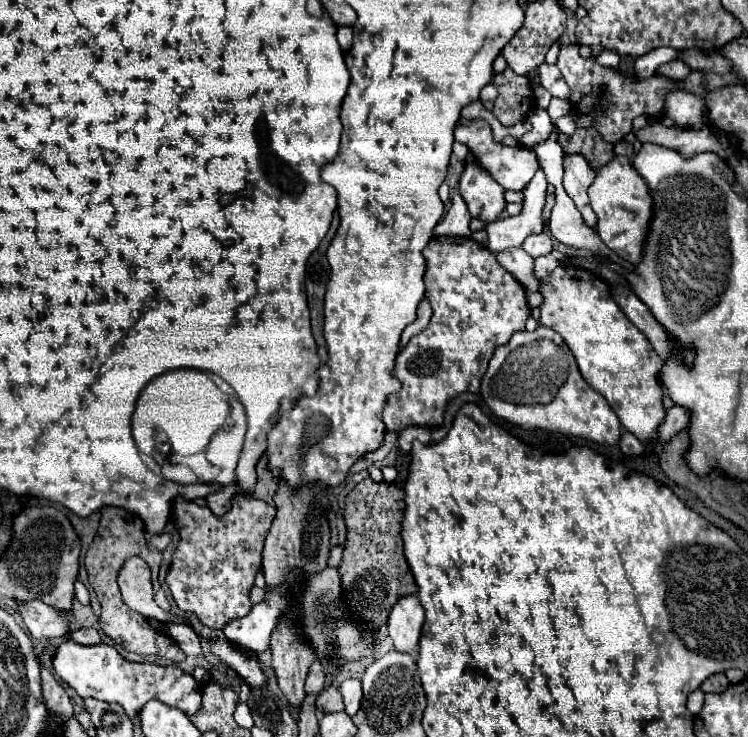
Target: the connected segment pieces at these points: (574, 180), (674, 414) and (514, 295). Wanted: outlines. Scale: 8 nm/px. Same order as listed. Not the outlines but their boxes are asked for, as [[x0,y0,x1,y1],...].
[[564,155,598,227],[660,405,690,441],[384,237,530,433]]

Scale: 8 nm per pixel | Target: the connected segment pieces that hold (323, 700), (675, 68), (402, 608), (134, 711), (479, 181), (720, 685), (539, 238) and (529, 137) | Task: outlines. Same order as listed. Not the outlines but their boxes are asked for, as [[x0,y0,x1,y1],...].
[[316,687,344,713],[656,59,692,81],[386,595,424,651],[54,639,202,719],[460,161,506,223],[700,673,728,693],[522,233,552,257],[518,109,550,149]]

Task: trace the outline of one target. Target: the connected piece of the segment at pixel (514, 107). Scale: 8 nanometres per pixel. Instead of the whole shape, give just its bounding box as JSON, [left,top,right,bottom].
[494,67,532,127]

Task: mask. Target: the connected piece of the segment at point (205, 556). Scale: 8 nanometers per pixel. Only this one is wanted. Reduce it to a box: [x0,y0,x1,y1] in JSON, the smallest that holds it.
[166,493,276,629]

